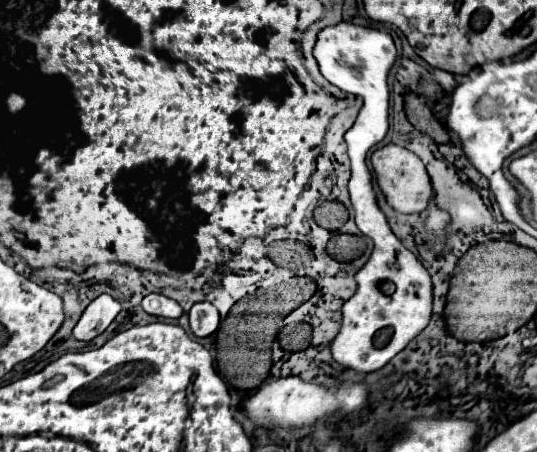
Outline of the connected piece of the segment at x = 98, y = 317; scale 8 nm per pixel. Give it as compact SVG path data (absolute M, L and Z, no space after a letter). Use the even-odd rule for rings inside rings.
M99 295L81 315L79 323L73 329L73 337L79 341L91 341L101 335L111 321L119 315L121 305L111 295Z

